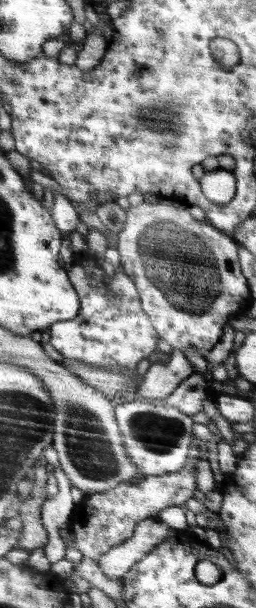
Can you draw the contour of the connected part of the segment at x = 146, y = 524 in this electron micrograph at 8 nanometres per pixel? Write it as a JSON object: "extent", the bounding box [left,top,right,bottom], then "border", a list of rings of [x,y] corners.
{"extent":[99,516,171,579],"border":[[[158,516],[141,521],[135,534],[125,543],[111,548],[99,558],[99,567],[105,576],[120,579],[135,562],[139,562],[150,550],[161,544],[171,532],[171,527]]]}

